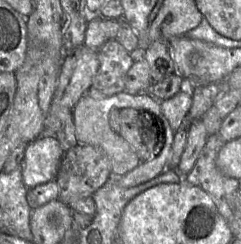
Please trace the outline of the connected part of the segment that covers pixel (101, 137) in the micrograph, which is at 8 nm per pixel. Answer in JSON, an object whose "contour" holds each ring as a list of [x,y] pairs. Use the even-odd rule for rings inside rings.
{"contour":[[[125,91],[115,94],[110,97],[97,99],[89,93],[85,94],[75,105],[72,114],[75,126],[75,136],[78,143],[91,145],[102,149],[110,161],[111,175],[123,176],[140,164],[141,160],[132,147],[109,126],[109,113],[112,109],[135,108],[150,112],[155,120],[155,125],[159,130],[159,142],[162,142],[161,150],[153,157],[159,157],[162,150],[167,148],[168,135],[165,130],[164,123],[161,118],[165,117],[160,106],[160,102],[148,93],[140,93],[131,95]],[[160,129],[162,136],[160,137]]]}

